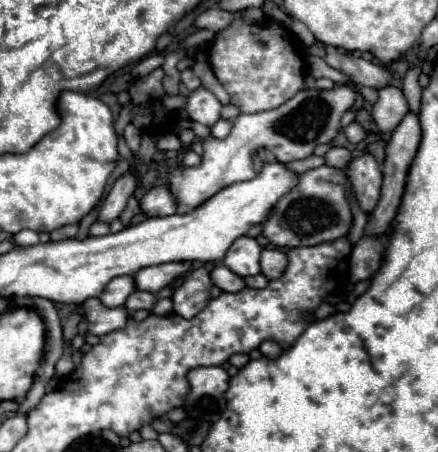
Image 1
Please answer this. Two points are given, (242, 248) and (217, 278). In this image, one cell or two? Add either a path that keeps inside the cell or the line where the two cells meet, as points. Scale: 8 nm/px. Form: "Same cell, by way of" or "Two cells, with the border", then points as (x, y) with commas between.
Two cells, with the border (220, 264), (226, 266), (226, 268), (232, 270), (234, 274), (237, 274), (238, 276), (241, 276), (244, 279)

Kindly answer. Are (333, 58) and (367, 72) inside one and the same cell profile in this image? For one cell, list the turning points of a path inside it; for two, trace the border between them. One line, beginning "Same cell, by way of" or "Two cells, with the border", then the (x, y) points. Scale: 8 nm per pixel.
Same cell, by way of (364, 74)

